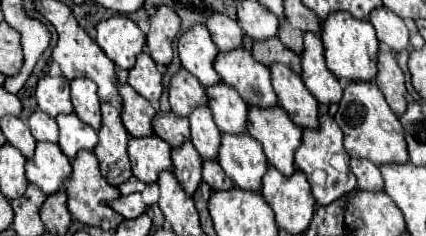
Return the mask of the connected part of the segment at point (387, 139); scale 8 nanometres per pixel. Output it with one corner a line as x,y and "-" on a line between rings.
373,81
347,83
339,101
339,111
335,113
335,121
345,135
345,151
351,157
365,157
375,165
409,161
407,145
403,141
403,127
399,125
395,113
387,107
383,93
379,93
379,87

